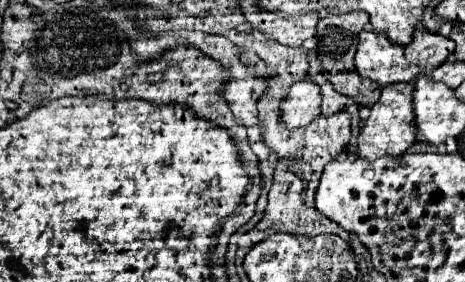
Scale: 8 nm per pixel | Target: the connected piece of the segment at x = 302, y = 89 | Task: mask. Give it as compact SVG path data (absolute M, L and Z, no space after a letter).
M296 81L288 89L288 95L280 99L280 123L288 127L302 127L308 125L316 115L320 115L320 89L312 81Z

